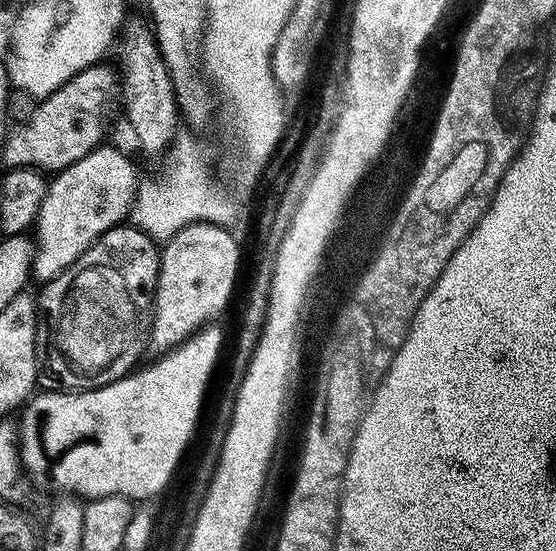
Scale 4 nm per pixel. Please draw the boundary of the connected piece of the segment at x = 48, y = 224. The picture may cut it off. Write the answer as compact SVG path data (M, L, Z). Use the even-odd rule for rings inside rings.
M100 144L85 159L77 159L50 178L33 224L35 257L31 272L39 283L64 273L101 235L124 224L135 200L135 165L119 149Z

